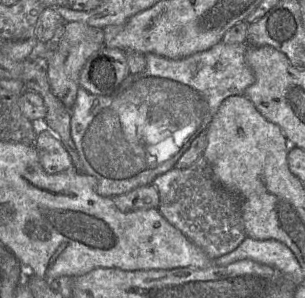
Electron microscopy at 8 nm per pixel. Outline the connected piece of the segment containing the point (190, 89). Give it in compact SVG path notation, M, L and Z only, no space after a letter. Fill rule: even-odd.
M219 43L209 50L199 52L182 59L168 59L155 54L146 54L147 66L139 74L130 75L121 87L110 96L97 96L90 94L84 88L80 87L74 105L71 108L71 136L76 146L79 158L81 160L83 171L96 178L98 184L96 191L104 197L114 197L127 193L139 186L145 186L153 183L153 180L167 171L175 168L178 158L186 151L190 143L202 132L206 132L207 127L212 122L222 102L231 96L244 96L246 89L251 86L255 77L246 63L245 52L248 44L224 44Z

